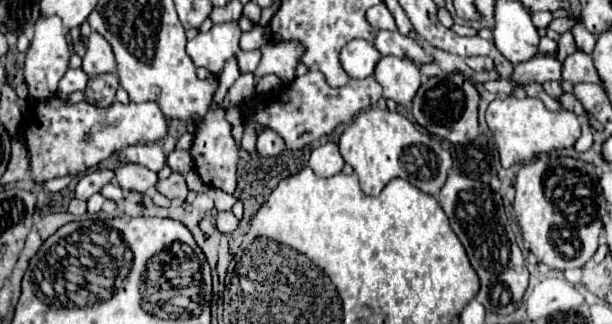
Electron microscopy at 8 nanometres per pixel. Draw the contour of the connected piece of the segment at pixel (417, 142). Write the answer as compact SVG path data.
M371 108L359 112L341 134L337 144L343 160L353 166L361 182L361 190L369 196L379 196L393 178L405 176L409 176L409 182L421 192L435 196L443 188L453 164L449 150L445 150L439 140L435 140L427 132L417 130L415 124L411 124L399 112L389 110Z

